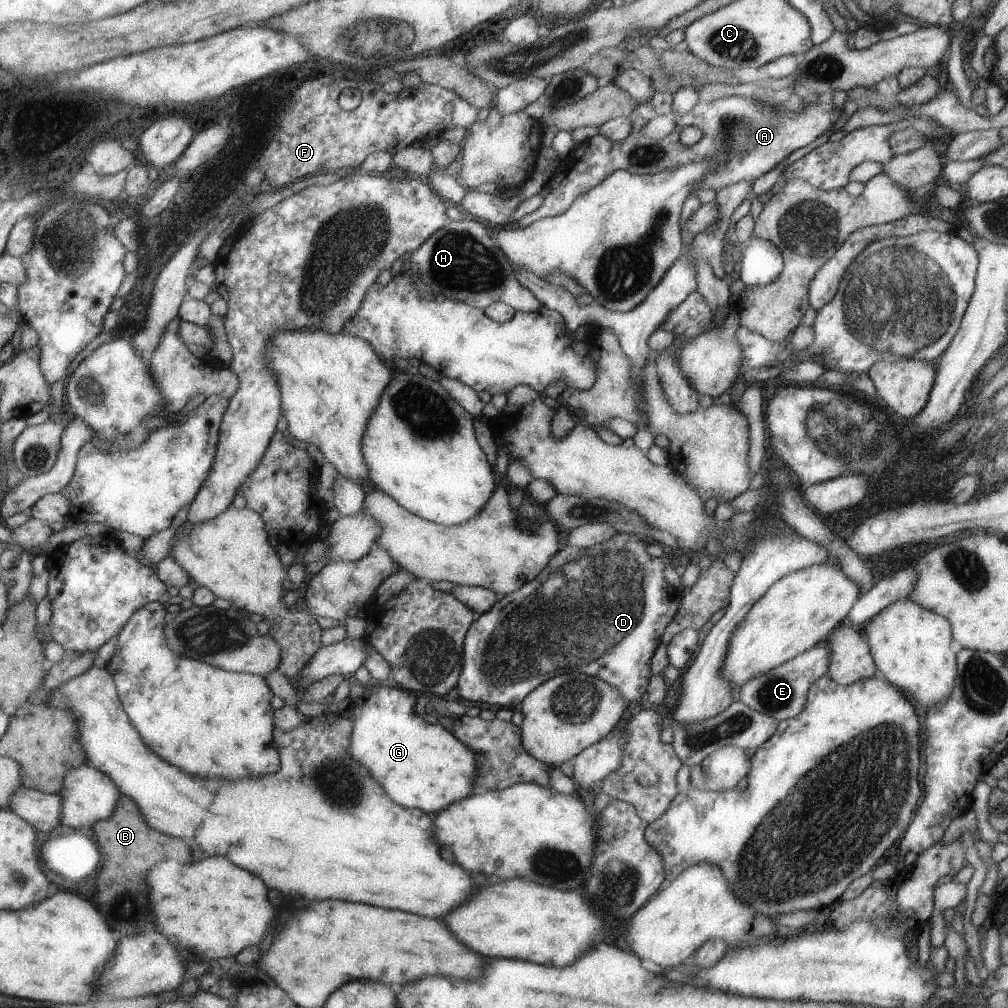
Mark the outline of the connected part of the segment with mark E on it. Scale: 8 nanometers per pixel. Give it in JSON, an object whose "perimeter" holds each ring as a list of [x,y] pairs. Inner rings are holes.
{"perimeter":[[[825,642],[817,644],[802,654],[783,662],[780,666],[775,666],[763,674],[757,674],[755,678],[747,680],[741,684],[736,691],[736,700],[749,706],[751,710],[759,714],[765,714],[773,718],[776,722],[792,718],[799,714],[805,706],[807,690],[817,678],[827,674],[831,654],[829,646]]]}

